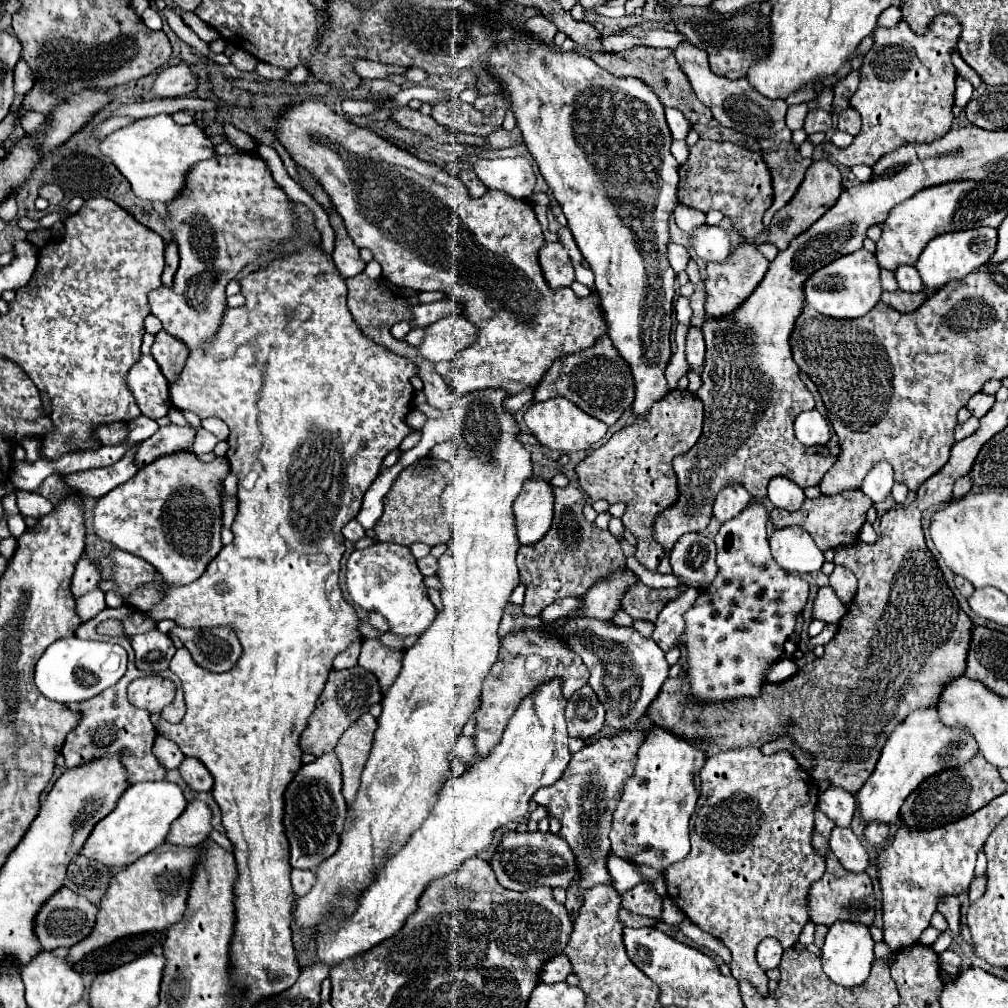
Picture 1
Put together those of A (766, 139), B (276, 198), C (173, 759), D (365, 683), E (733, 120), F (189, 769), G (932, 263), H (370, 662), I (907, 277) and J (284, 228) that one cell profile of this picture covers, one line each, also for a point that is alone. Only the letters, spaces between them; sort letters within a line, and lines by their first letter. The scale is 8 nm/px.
A E
B J
C
D
F
G
H
I

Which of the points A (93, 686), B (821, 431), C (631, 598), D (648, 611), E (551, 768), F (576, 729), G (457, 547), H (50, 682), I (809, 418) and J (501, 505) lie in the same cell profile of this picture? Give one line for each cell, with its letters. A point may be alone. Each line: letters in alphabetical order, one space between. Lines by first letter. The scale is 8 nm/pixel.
A H
B I
C D
E
F
G J

